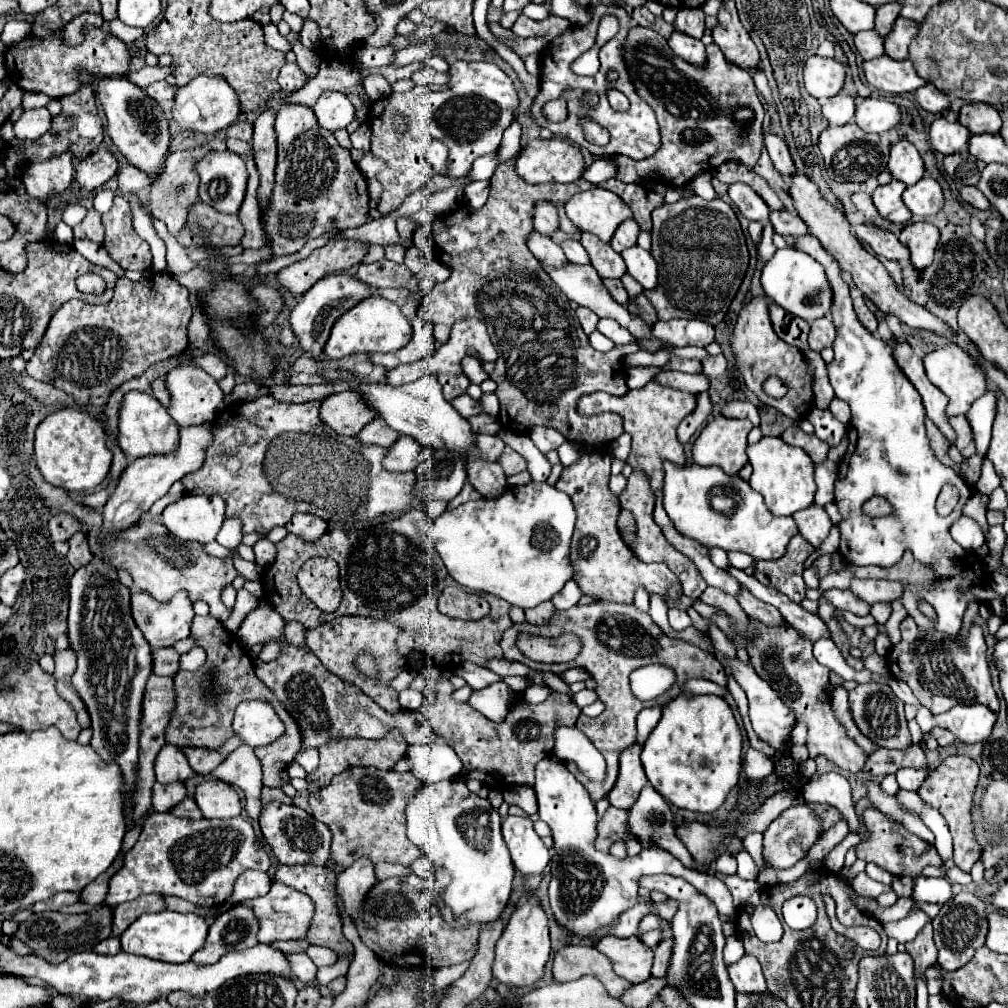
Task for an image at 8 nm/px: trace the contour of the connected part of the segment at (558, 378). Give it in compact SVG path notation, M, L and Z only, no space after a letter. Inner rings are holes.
M515 160L495 168L491 194L483 208L475 210L469 204L461 204L451 214L435 216L429 224L429 232L421 228L415 230L413 244L425 250L425 238L429 242L429 254L451 270L451 278L443 284L435 284L433 290L423 296L417 314L435 324L435 340L439 344L449 340L451 324L459 318L477 316L487 324L499 358L483 368L489 378L497 382L495 394L501 404L499 424L505 430L527 432L529 424L551 426L567 440L581 442L587 452L595 448L607 452L609 444L623 434L621 416L579 416L575 404L583 394L597 390L623 396L629 390L625 384L623 356L639 348L631 342L615 346L609 352L593 350L575 312L569 308L569 300L549 280L525 244L533 230L531 210L537 200L567 202L573 194L589 190L593 184L583 178L571 184L527 184L513 168Z

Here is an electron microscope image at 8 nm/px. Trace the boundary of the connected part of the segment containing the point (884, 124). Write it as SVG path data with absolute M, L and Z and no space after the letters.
M857 98L853 122L865 130L883 134L899 122L899 108L893 102L881 98Z

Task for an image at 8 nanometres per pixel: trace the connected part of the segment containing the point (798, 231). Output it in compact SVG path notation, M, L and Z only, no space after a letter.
M791 210L771 212L769 220L771 220L775 232L781 234L781 236L785 236L785 238L789 238L789 236L791 236L791 238L799 238L799 236L809 234L809 232L807 232L807 226L803 224L803 220L801 220L795 212L791 212Z

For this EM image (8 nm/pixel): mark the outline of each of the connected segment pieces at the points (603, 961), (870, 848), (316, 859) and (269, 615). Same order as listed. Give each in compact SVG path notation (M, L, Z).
M563 946L555 952L553 978L557 982L571 982L585 974L595 976L613 998L619 998L631 986L613 972L611 962L593 946Z
M865 808L861 814L861 822L867 826L867 840L861 840L855 848L857 858L865 860L865 862L875 862L877 866L885 868L889 874L893 876L909 876L909 878L917 878L921 876L925 866L941 866L941 858L935 850L933 844L925 842L923 838L919 838L917 834L911 834L905 826L901 826L899 822L893 822L893 818L887 818L887 814L879 812L877 808Z
M271 802L261 810L259 816L261 832L265 842L273 848L277 860L281 864L289 866L325 866L331 862L329 858L329 848L331 848L331 830L323 824L317 822L313 816L309 816L305 810L297 806L287 806L279 802Z
M265 604L247 614L237 638L245 650L253 644L279 642L285 638L285 624L287 622L277 614L277 610L271 604Z

